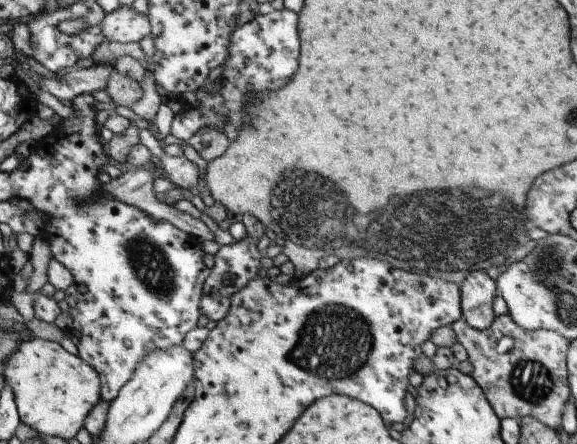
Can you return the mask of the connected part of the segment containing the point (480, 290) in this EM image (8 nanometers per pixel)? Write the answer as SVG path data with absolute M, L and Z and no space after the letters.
M475 271L468 275L461 287L463 317L478 330L492 326L497 317L494 314L494 298L499 288L486 271Z

